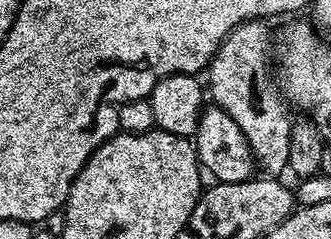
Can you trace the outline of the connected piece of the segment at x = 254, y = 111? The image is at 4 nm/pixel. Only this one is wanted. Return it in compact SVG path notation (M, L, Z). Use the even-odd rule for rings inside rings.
M256 20L253 22L242 22L231 35L219 44L219 51L211 57L211 64L207 67L205 71L205 86L209 91L209 98L214 105L221 107L225 112L229 112L229 116L235 123L237 123L237 128L241 128L241 132L245 136L245 140L249 140L249 148L253 152L255 157L255 165L264 175L267 176L279 176L283 173L282 170L286 171L289 167L289 144L291 143L291 124L293 121L292 115L287 115L287 110L289 111L288 103L285 101L282 93L277 89L276 79L273 77L273 62L269 57L269 43L273 38L273 30L271 30L266 21Z

